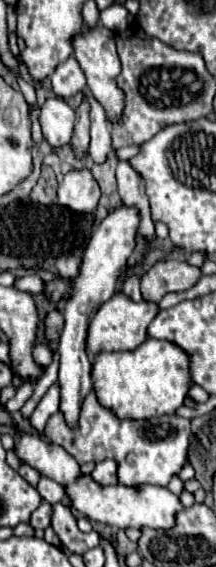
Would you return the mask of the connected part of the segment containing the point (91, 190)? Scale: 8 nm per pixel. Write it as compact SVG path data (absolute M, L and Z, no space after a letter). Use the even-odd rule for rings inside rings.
M87 168L67 172L57 190L57 204L85 216L91 216L97 210L99 198L99 186Z

